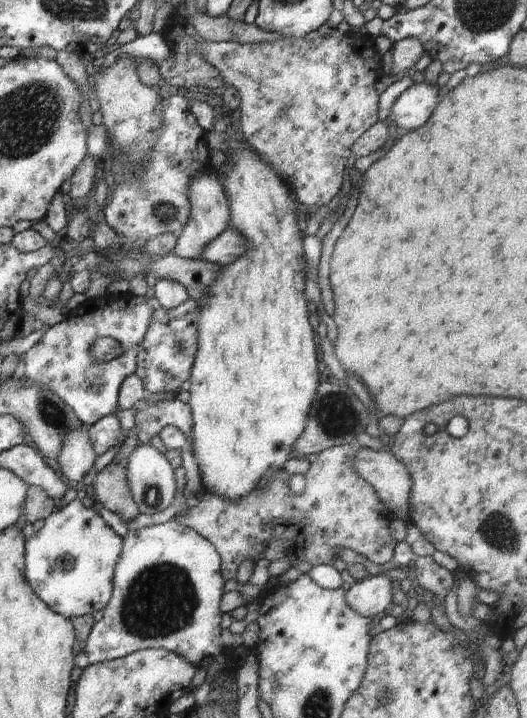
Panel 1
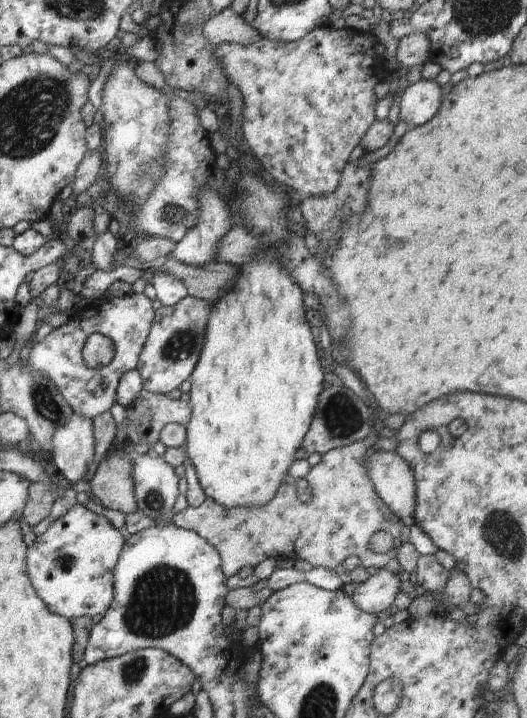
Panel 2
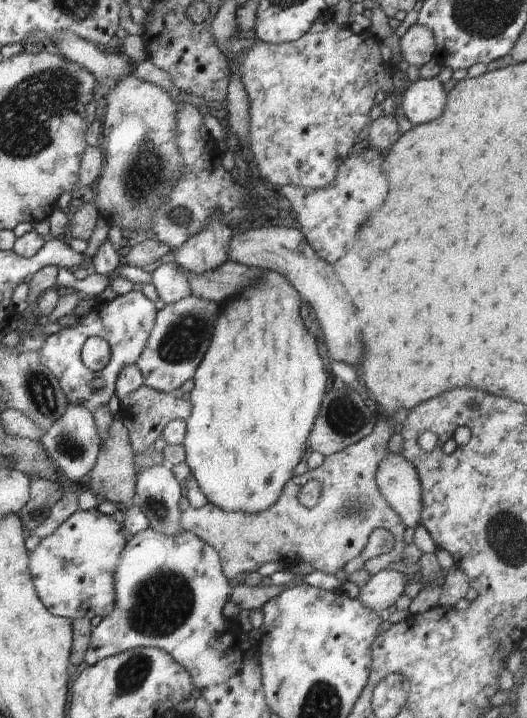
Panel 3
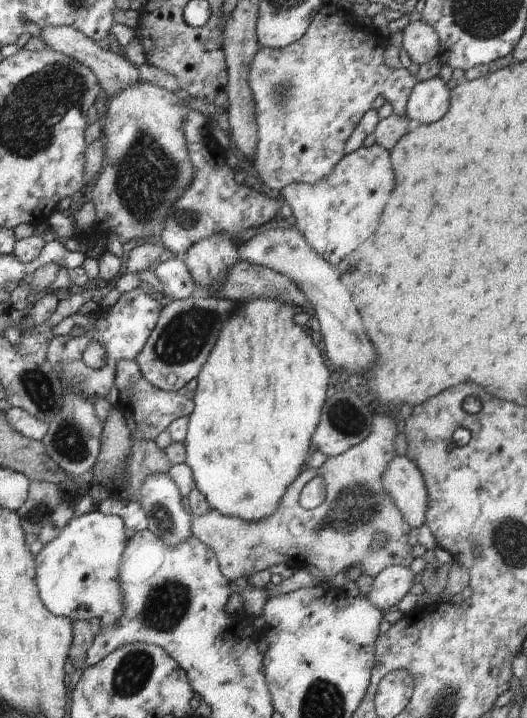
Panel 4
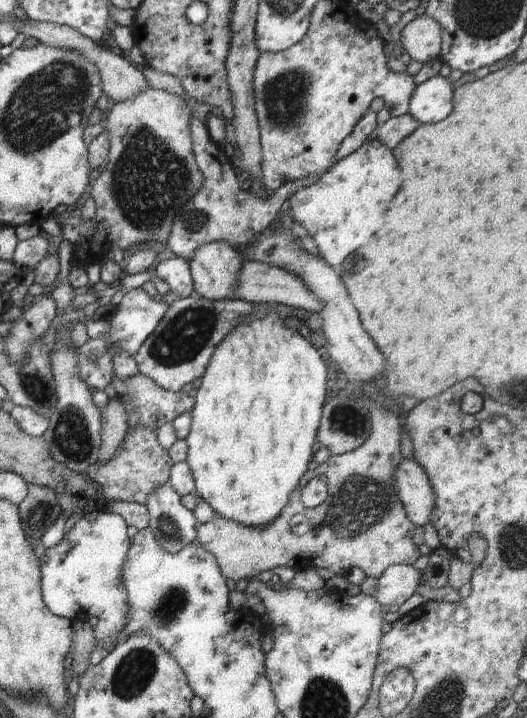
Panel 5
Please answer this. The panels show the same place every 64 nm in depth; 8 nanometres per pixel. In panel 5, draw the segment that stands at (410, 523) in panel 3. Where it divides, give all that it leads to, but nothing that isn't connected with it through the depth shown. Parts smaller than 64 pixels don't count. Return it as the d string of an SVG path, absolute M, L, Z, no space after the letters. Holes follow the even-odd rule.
M402 458L396 472L394 472L394 488L398 500L404 506L409 522L415 527L429 524L428 518L434 508L434 490L422 466L414 460Z

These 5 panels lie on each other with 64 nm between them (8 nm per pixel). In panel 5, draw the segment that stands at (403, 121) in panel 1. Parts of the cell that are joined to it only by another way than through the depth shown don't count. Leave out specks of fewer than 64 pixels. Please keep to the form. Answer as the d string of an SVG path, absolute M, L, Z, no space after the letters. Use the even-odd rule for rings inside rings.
M442 76L418 84L410 98L409 114L421 124L444 120L453 108L453 86Z

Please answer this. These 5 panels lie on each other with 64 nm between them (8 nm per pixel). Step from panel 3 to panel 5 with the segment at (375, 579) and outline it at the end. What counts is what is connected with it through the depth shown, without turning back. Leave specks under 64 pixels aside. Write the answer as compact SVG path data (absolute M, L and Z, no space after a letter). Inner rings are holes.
M396 564L386 568L378 578L374 600L385 610L399 606L416 593L421 585L422 573L413 565Z

